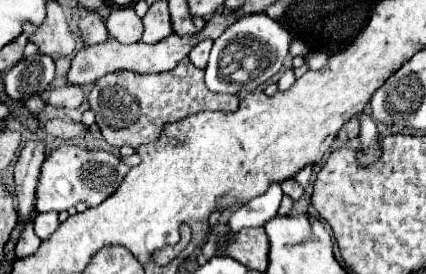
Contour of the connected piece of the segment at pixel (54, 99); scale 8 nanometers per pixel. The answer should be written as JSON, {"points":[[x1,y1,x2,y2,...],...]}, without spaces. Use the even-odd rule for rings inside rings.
{"points":[[67,85,67,87,61,87,61,89,47,89,39,95,47,105,53,105,53,107,63,107,63,109,75,109,81,105,83,101,83,91,81,87,73,87,73,85]]}

